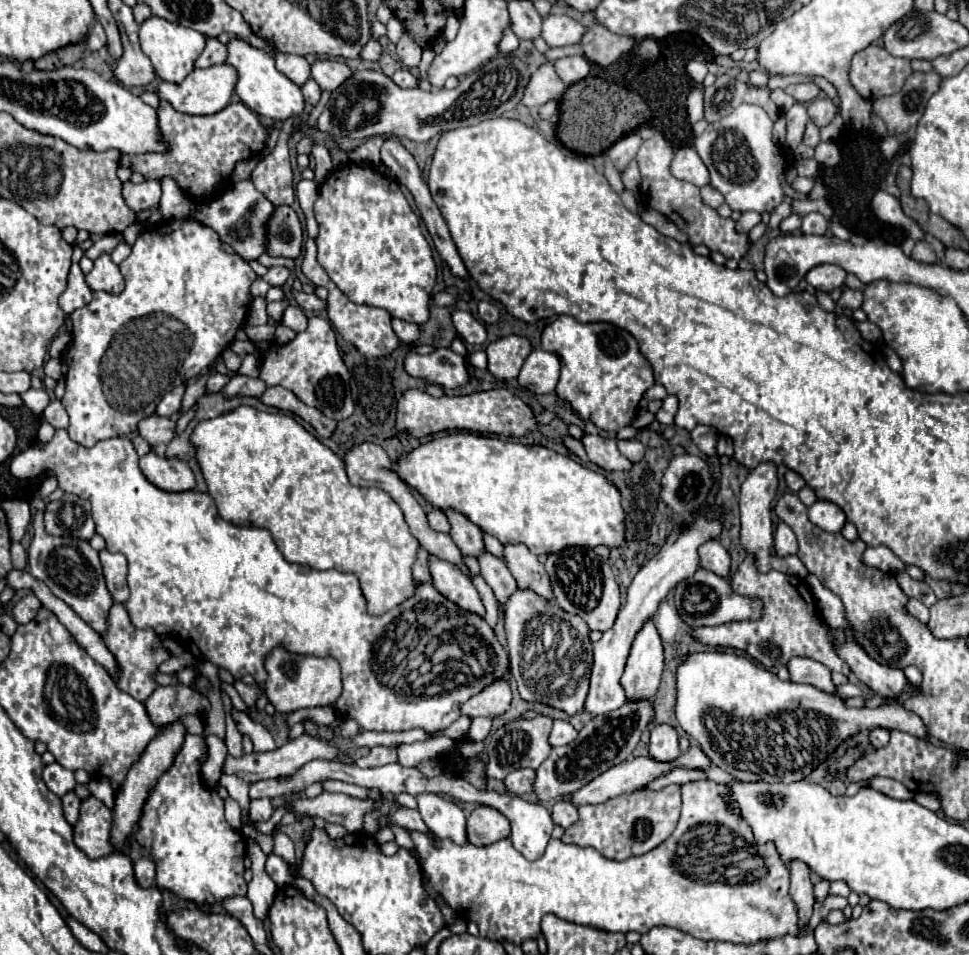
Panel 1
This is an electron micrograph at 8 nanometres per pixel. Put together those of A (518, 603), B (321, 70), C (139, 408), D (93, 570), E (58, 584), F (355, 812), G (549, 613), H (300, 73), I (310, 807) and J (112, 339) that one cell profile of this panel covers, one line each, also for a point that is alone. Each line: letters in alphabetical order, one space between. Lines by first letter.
A G
B
C J
D E
F I
H

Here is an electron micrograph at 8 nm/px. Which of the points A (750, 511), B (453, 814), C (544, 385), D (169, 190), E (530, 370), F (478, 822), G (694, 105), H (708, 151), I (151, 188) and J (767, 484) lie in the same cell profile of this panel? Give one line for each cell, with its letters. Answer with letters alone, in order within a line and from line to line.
A J
B
C E
D
F
G
H
I

